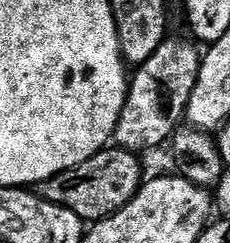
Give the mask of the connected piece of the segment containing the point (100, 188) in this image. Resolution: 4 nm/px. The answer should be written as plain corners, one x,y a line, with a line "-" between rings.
108,147
101,150
93,159
53,175
42,186
42,196
61,207
69,207
84,223
103,221
117,211
124,209
139,193
144,184
143,165
134,152
120,147

